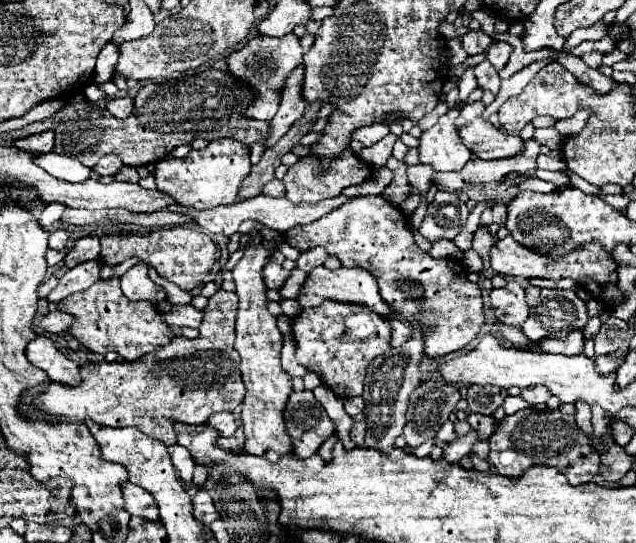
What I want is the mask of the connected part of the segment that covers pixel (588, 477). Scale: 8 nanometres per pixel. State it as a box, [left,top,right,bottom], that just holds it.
[489,408,599,486]

